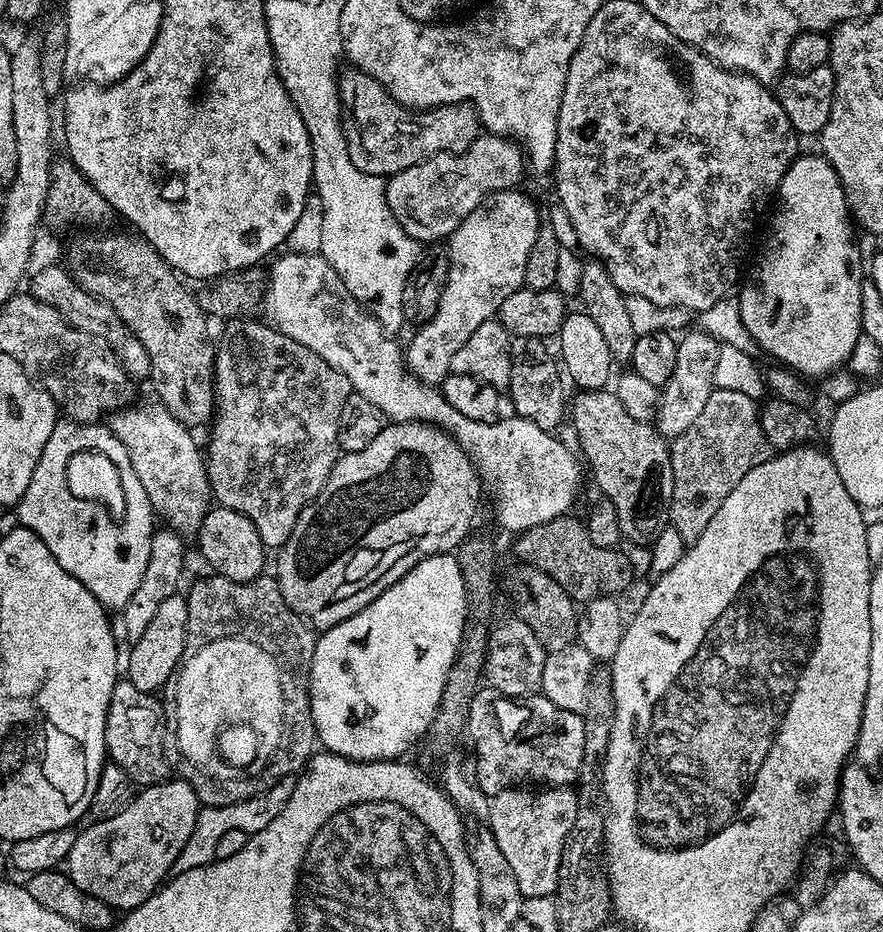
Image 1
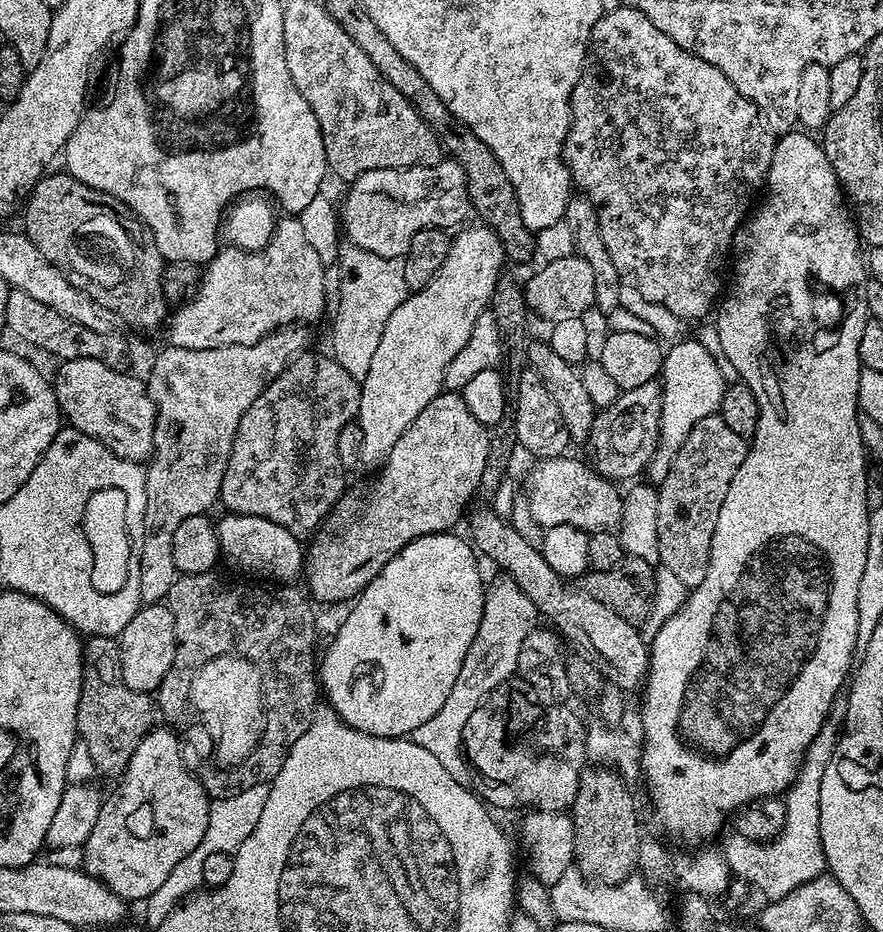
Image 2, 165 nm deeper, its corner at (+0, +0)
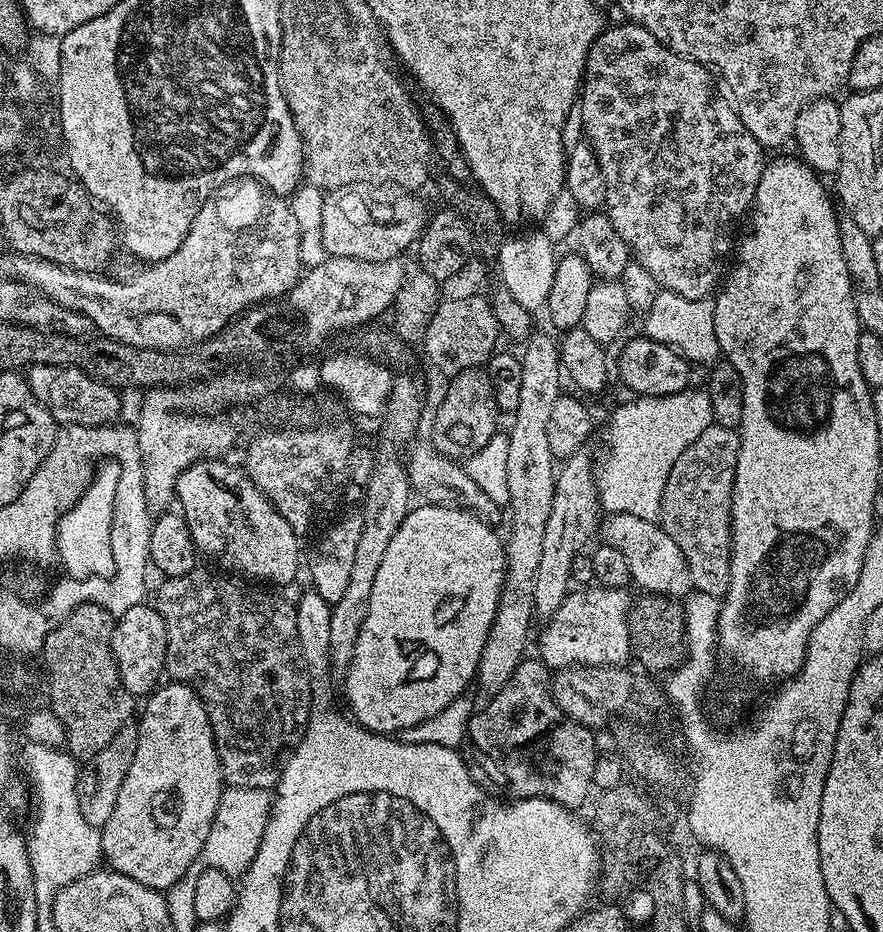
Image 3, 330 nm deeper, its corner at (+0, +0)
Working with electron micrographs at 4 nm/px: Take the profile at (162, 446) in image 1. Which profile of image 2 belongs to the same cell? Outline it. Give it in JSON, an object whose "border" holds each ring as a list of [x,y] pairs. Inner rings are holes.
{"border":[[[74,358],[65,360],[59,365],[54,387],[56,401],[60,407],[60,415],[71,427],[77,428],[82,434],[94,438],[102,446],[106,446],[118,458],[144,462],[151,457],[154,446],[154,426],[156,425],[156,403],[148,397],[148,386],[143,379],[131,376],[131,371],[115,372],[110,366],[102,366],[94,358]]]}

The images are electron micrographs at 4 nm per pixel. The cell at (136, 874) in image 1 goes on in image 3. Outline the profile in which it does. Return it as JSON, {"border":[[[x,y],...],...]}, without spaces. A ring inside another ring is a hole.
{"border":[[[161,683],[143,701],[139,716],[138,750],[134,750],[134,762],[130,762],[130,770],[126,770],[126,778],[122,778],[122,786],[118,789],[118,802],[100,833],[103,859],[111,871],[126,874],[126,878],[134,878],[134,882],[142,882],[142,886],[166,890],[200,858],[210,825],[220,812],[219,798],[226,785],[224,775],[220,773],[210,718],[191,684]]]}

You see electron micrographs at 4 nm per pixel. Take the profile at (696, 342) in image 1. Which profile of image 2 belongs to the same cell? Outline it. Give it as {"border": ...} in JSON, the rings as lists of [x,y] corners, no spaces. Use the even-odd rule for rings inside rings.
{"border":[[[656,380],[648,381],[636,389],[621,391],[620,397],[609,408],[597,411],[596,420],[592,424],[592,432],[586,441],[586,447],[588,447],[589,454],[592,455],[591,467],[599,472],[605,480],[621,482],[620,480],[628,480],[631,476],[638,475],[639,472],[641,475],[647,469],[660,441],[661,391],[661,385]]]}

